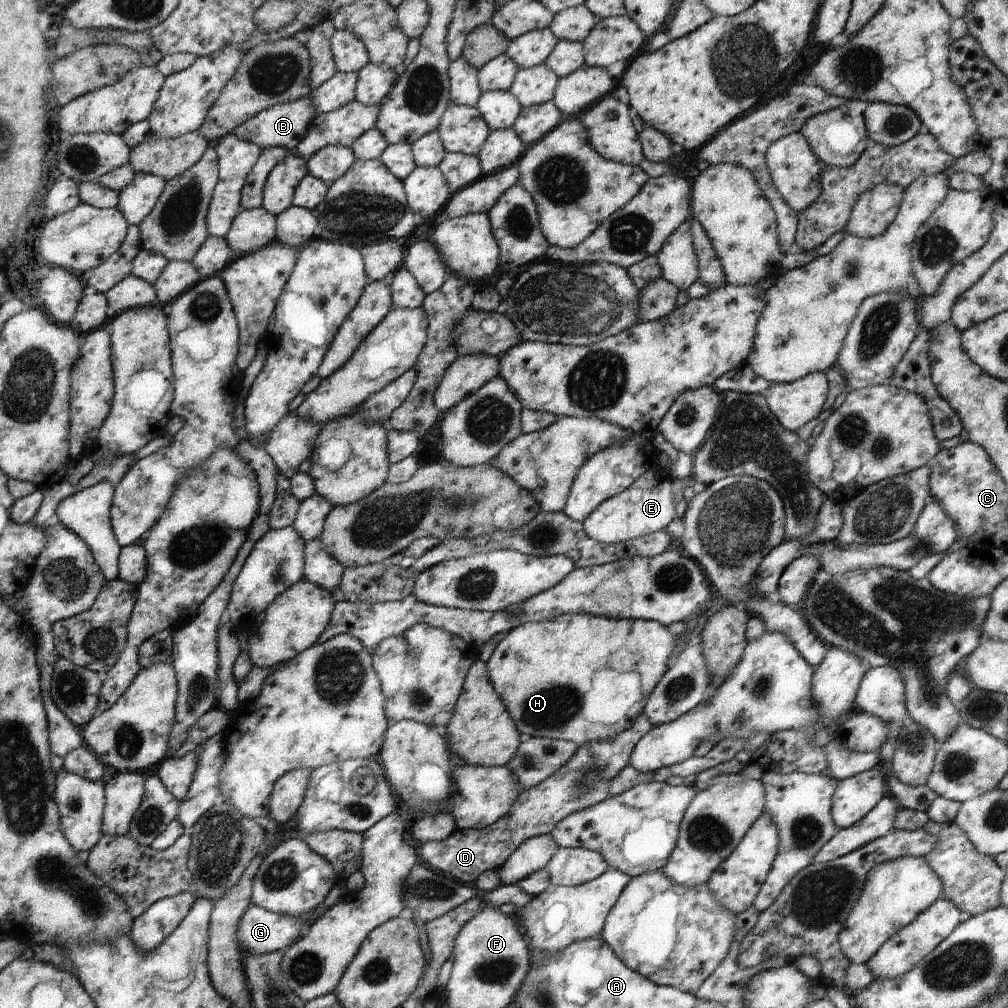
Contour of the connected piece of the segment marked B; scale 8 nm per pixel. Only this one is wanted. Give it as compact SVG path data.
M306 96L306 98L294 100L294 102L280 103L259 112L250 120L236 126L231 134L234 134L240 140L253 142L261 149L280 147L286 148L286 150L295 150L306 136L312 118L316 118L316 110L314 110L314 104L311 104L311 96Z

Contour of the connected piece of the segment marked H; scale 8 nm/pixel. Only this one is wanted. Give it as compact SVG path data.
M562 614L552 620L528 622L507 632L501 640L486 666L487 679L494 686L496 694L504 702L504 708L514 720L518 732L523 737L542 737L545 739L562 739L582 745L584 742L610 740L632 726L636 718L636 710L630 712L628 720L622 718L616 724L592 724L580 718L578 710L584 692L590 688L590 678L598 670L616 670L616 672L637 672L642 682L642 694L648 697L656 683L664 676L670 666L668 658L672 656L672 648L676 648L676 631L674 627L662 626L659 622L647 620L630 620L606 618L596 614Z

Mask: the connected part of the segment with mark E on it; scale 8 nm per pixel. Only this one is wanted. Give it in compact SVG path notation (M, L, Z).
M650 469L624 492L605 500L581 522L586 534L596 542L613 545L665 530L675 517L671 480L666 472Z

